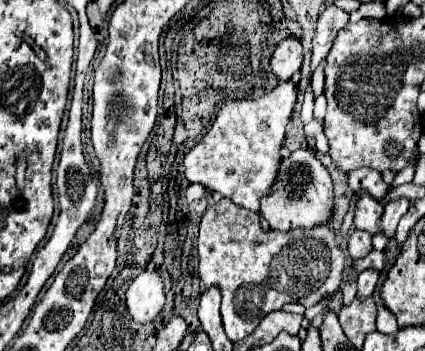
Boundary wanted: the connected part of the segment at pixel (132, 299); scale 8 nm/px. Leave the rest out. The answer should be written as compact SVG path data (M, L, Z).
M145 268L127 288L127 308L135 322L151 322L165 304L163 278L157 270Z

